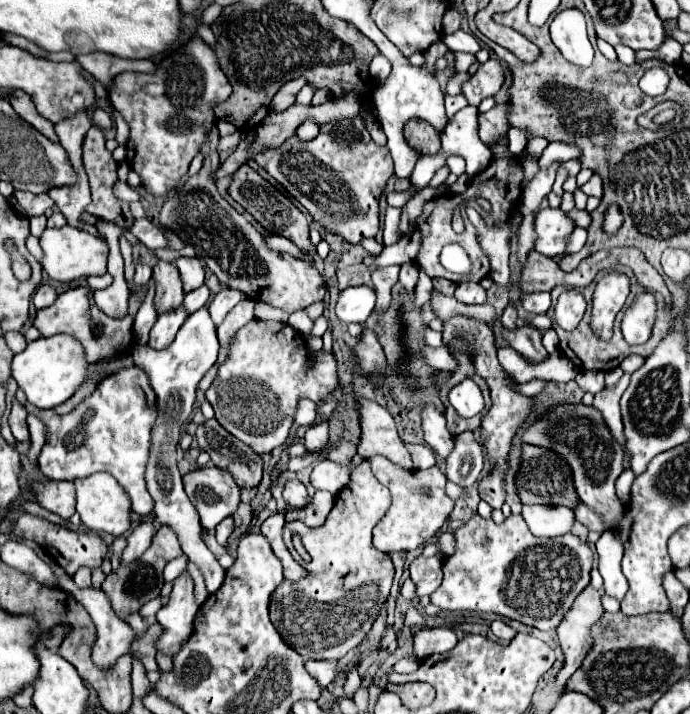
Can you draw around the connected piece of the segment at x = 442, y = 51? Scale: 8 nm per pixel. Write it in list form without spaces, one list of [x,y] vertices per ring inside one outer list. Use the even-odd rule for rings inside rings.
[[[435,40],[435,42],[423,52],[423,56],[425,56],[423,68],[427,68],[431,74],[435,74],[435,60],[441,58],[441,56],[445,56],[447,52],[449,52],[449,48],[443,44],[443,40]]]

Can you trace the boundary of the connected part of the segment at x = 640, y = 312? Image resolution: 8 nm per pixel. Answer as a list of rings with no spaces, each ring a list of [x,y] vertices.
[[[637,296],[623,316],[623,336],[629,344],[645,344],[651,336],[656,317],[654,296]]]

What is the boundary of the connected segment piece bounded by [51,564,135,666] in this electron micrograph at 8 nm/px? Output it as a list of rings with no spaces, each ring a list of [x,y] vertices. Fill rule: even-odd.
[[[51,564],[51,570],[53,570],[53,574],[55,574],[57,582],[59,582],[59,588],[63,588],[65,592],[69,592],[79,604],[83,604],[83,608],[89,612],[89,616],[91,616],[91,620],[93,620],[93,624],[97,628],[97,642],[93,646],[93,660],[95,660],[95,664],[99,664],[99,666],[111,666],[113,660],[117,660],[121,654],[127,654],[129,652],[129,644],[131,644],[135,632],[133,632],[133,628],[127,622],[123,622],[123,620],[117,618],[117,614],[111,608],[109,596],[101,588],[95,588],[95,586],[79,588],[73,582],[73,578],[67,572],[63,572],[63,568],[57,566],[57,564]]]

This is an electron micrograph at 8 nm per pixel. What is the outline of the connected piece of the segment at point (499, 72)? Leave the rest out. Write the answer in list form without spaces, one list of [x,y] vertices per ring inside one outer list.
[[[487,60],[479,66],[479,70],[463,84],[463,96],[469,104],[479,106],[479,102],[487,96],[495,96],[503,84],[505,72],[497,60]]]

